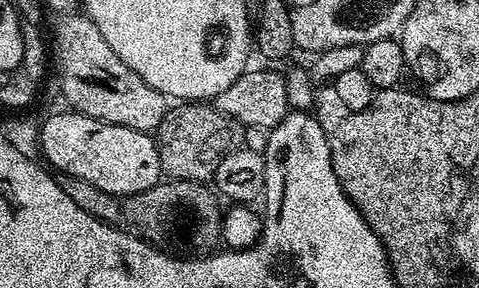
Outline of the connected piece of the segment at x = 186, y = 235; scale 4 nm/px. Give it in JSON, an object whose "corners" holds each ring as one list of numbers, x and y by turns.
{"corners":[[59,174,57,181,60,189,64,189,84,213,111,227,129,231,159,249,169,249,182,257,197,257,209,255,219,246,224,211,218,208,219,200,206,183,170,179,160,181,152,189,144,189,144,193,109,195,88,185,88,181,80,181,80,177]]}

